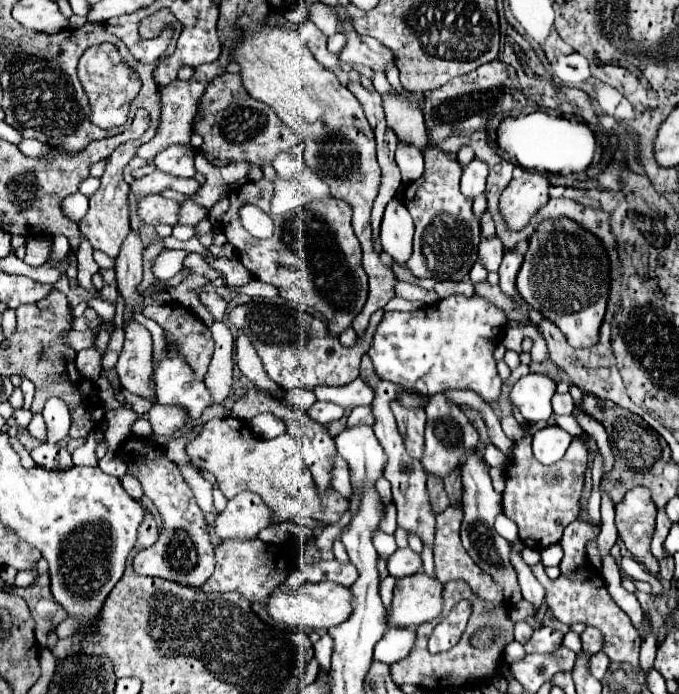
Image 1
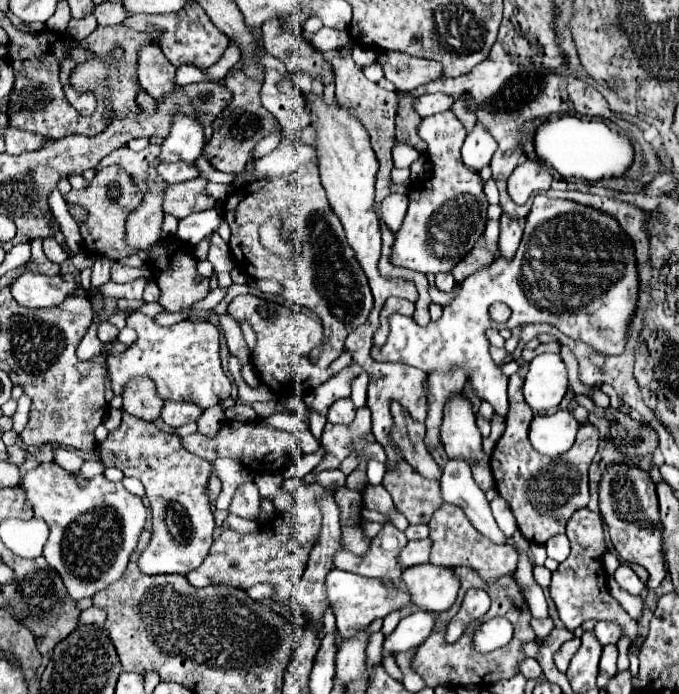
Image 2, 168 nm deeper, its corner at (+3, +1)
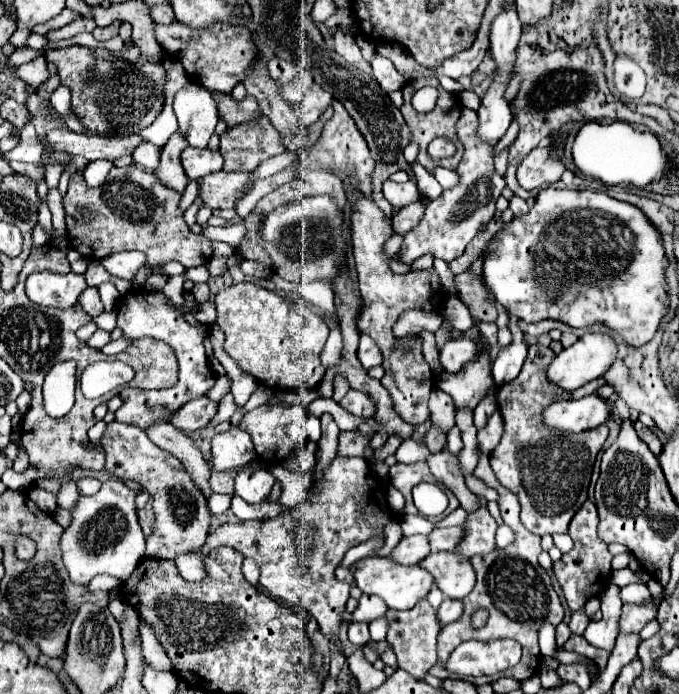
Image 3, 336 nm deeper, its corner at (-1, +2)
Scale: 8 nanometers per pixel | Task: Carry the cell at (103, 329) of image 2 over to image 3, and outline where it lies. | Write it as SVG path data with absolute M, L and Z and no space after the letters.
M96 330L92 336L90 336L90 340L86 342L90 348L96 348L96 350L100 350L102 346L106 346L110 342L110 334L108 332L104 332L104 330Z

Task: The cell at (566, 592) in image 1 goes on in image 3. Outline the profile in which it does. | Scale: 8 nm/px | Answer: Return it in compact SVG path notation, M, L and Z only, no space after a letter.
M586 500L570 522L570 536L574 540L574 548L568 554L562 554L558 562L554 562L554 572L564 590L570 610L580 610L588 598L600 594L600 590L606 588L606 584L610 582L612 554L608 552L608 546L598 538L596 528L598 528L596 506L590 500Z

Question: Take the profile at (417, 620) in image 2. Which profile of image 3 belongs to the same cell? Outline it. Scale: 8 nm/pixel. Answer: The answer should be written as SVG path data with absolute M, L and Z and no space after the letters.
M446 598L438 608L438 620L440 620L440 624L450 624L450 622L458 620L462 616L462 612L464 612L462 600Z

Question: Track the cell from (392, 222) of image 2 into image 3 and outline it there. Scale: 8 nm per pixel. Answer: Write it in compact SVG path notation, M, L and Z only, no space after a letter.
M384 180L382 182L382 192L384 192L386 200L394 206L406 206L406 204L418 200L418 188L416 188L414 182L396 184L392 180Z

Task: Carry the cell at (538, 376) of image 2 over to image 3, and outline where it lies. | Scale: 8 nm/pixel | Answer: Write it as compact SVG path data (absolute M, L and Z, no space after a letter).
M588 332L576 344L572 344L570 348L564 348L554 358L554 362L548 368L548 378L554 384L562 386L564 390L576 390L576 388L588 384L590 380L596 380L596 378L604 376L614 360L616 360L616 342L614 342L614 338L610 334L602 334L602 332Z

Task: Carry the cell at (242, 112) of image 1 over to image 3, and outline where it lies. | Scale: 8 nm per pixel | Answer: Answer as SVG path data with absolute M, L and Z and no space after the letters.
M266 116L256 118L250 124L226 128L224 134L220 134L220 154L226 172L254 170L264 160L278 156L284 150L284 142Z

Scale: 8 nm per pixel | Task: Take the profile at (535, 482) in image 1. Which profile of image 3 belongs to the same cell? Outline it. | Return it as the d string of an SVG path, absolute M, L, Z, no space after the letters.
M532 344L520 374L496 388L498 410L504 420L504 434L500 444L490 452L490 464L502 486L512 490L522 504L522 524L536 536L568 532L568 524L578 508L588 498L590 474L594 460L608 438L608 426L568 434L546 428L542 412L556 400L570 398L570 390L558 388L546 380L546 368L554 360L548 346Z

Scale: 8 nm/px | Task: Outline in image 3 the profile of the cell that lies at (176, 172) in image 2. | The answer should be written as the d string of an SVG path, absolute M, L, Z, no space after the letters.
M186 148L180 156L184 172L190 180L200 180L210 172L222 170L222 156L210 148Z

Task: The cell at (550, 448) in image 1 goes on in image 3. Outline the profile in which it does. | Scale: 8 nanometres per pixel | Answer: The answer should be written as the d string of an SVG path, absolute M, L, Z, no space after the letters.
M590 394L580 400L554 402L544 410L544 424L566 432L582 432L604 424L612 412L614 406L608 400L600 398L598 394Z

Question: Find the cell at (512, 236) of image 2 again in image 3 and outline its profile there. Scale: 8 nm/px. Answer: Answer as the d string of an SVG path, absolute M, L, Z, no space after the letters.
M512 196L512 198L510 198L510 208L512 208L514 216L526 214L526 212L530 210L530 206L532 206L532 200L522 200L520 196Z

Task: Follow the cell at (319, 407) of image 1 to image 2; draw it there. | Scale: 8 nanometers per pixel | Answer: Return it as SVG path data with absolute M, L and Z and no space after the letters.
M338 399L334 401L334 405L330 405L326 419L330 423L352 423L356 415L356 407L352 405L350 399Z

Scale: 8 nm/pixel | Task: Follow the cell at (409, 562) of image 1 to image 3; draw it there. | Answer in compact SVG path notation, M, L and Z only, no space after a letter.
M462 526L456 528L436 528L430 534L430 546L432 552L442 552L442 550L454 550L458 546L458 540L462 540L464 532Z

